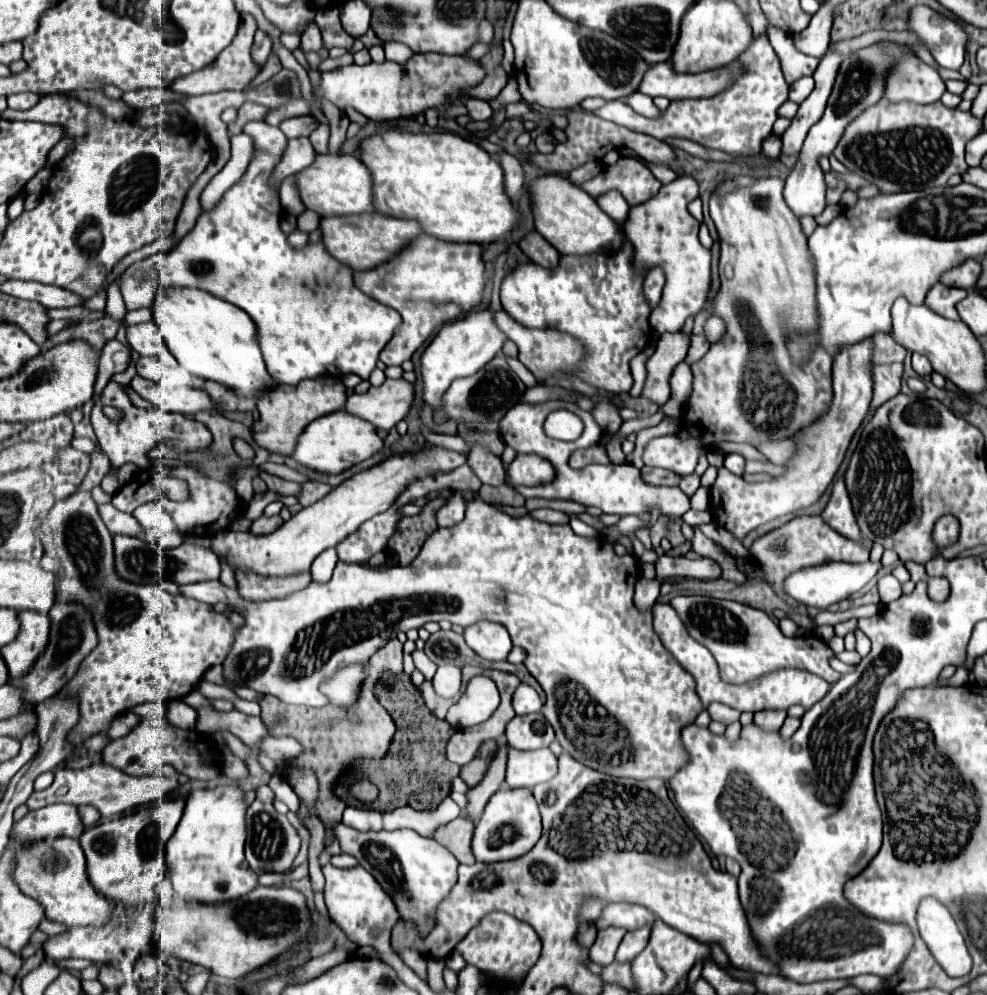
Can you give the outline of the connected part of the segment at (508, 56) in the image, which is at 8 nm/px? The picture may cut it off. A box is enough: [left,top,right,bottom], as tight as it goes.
[502,36,514,74]

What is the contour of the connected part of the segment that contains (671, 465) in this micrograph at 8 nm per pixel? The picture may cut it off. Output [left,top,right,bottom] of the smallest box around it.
[642,176,832,474]

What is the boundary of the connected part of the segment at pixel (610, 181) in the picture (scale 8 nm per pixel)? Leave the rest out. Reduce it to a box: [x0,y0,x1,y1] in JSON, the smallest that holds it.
[580,156,662,206]

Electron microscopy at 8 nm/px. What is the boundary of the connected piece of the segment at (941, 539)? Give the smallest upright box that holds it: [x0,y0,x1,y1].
[934,516,958,546]

